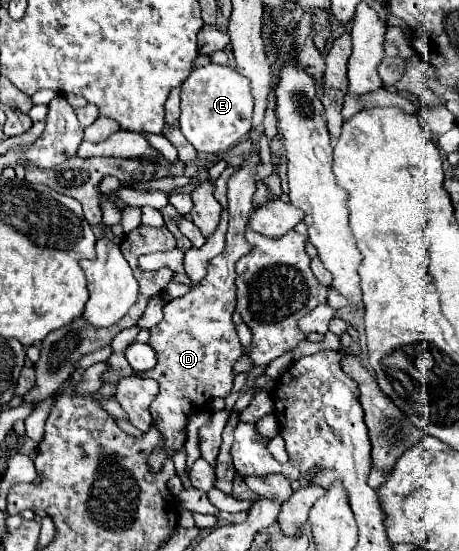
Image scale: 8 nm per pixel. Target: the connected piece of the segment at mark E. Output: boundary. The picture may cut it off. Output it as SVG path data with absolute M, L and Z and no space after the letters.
M216 63L198 67L182 83L180 103L180 129L184 137L200 153L226 153L232 145L242 141L252 127L254 99L250 93L250 81L234 67L222 67Z

